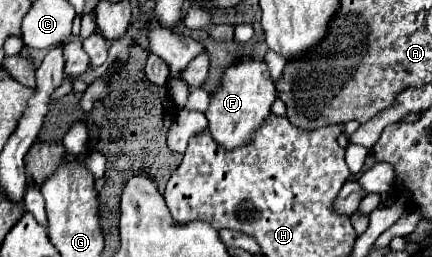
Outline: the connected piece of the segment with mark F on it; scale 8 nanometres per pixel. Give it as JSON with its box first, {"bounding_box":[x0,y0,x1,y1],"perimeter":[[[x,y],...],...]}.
{"bounding_box":[205,57,277,149],"perimeter":[[[243,57],[237,63],[229,65],[223,73],[221,85],[211,93],[209,109],[205,117],[209,119],[209,133],[225,149],[235,149],[249,141],[253,131],[263,123],[265,115],[271,113],[271,105],[277,97],[277,89],[269,75],[269,69],[263,59]]]}

